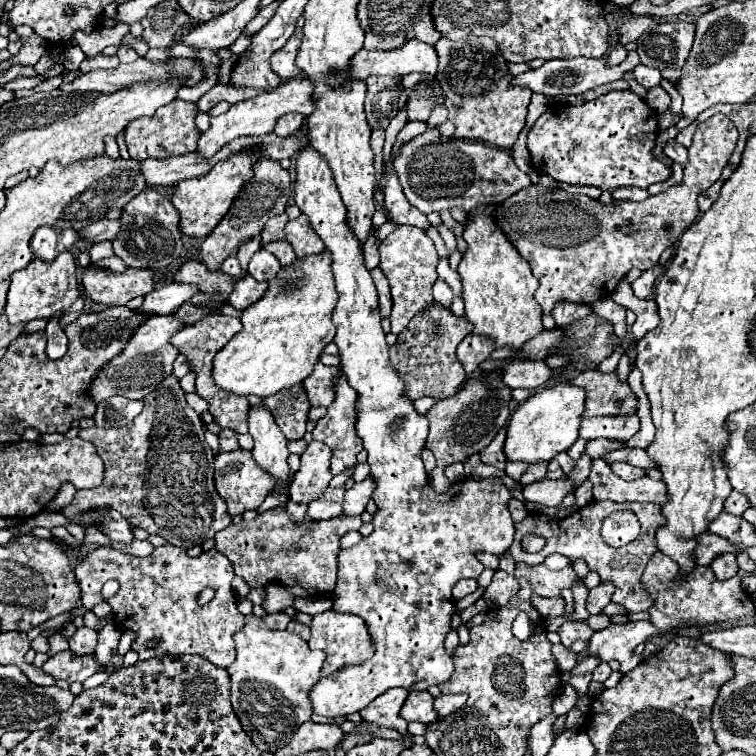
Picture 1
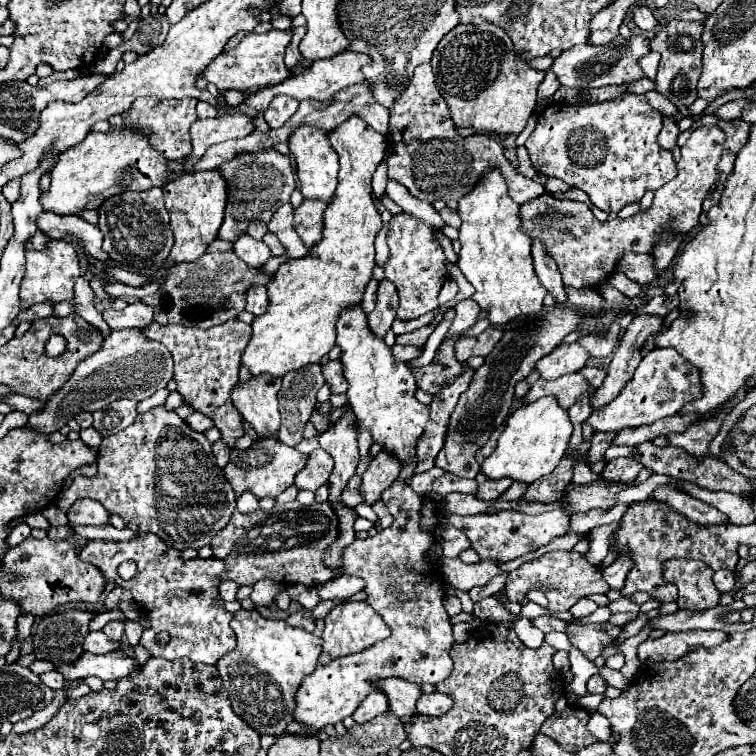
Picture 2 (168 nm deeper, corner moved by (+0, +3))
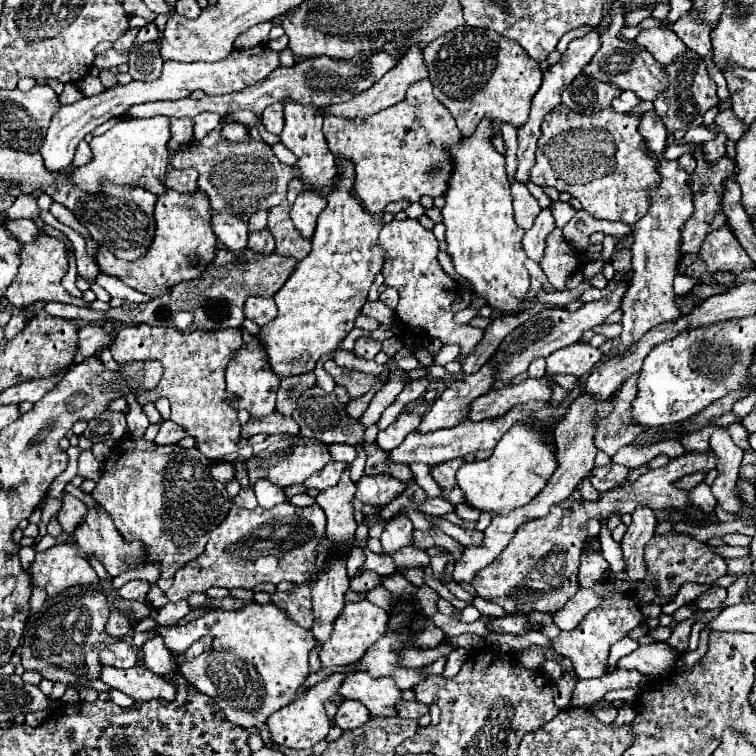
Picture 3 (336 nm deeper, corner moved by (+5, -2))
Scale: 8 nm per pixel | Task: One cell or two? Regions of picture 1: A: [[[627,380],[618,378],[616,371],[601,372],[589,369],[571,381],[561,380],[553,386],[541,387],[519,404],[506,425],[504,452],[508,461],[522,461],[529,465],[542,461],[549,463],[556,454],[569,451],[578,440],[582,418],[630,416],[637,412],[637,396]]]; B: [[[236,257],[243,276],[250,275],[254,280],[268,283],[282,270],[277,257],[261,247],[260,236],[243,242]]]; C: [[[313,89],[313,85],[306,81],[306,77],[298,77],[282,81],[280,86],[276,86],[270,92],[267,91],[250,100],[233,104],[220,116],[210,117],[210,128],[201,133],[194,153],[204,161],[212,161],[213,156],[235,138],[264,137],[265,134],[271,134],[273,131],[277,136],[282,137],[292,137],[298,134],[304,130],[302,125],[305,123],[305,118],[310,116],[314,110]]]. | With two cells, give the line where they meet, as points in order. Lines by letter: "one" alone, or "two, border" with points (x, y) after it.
A: two, border (571, 380), (573, 383), (582, 386), (585, 390), (582, 417)
B: two, border (261, 247), (247, 264), (248, 274)
C: two, border (304, 118), (297, 112), (285, 113), (276, 122), (274, 130)

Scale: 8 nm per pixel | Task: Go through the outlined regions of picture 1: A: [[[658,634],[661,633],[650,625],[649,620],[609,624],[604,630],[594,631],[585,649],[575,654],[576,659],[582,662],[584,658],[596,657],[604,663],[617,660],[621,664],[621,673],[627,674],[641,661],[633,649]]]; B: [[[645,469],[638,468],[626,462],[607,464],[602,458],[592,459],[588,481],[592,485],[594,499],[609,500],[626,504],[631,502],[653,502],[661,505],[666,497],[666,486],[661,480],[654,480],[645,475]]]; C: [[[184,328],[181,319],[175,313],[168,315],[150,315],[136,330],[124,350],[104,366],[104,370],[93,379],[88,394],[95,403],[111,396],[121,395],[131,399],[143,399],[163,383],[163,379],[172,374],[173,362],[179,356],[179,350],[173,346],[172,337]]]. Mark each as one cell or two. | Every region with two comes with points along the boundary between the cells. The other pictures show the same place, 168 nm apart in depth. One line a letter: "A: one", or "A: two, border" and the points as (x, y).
A: one
B: two, border (610, 465), (610, 468), (615, 473), (628, 480), (637, 479), (645, 475)
C: one

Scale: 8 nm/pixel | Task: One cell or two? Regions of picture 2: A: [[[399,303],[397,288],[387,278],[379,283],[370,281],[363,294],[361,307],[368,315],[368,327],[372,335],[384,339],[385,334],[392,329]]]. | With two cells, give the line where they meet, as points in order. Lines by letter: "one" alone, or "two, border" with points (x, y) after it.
A: two, border (378, 283), (375, 292), (375, 305), (368, 316)

